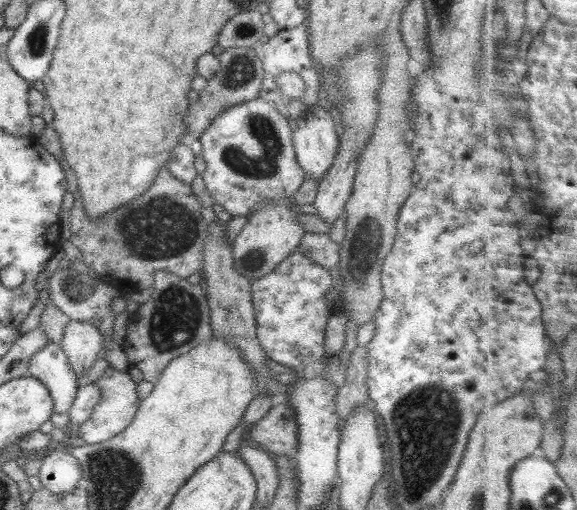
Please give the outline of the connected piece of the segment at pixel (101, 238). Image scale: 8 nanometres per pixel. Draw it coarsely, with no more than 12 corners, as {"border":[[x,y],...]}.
{"border":[[166,167],[69,241],[120,294],[203,270],[210,222]]}

